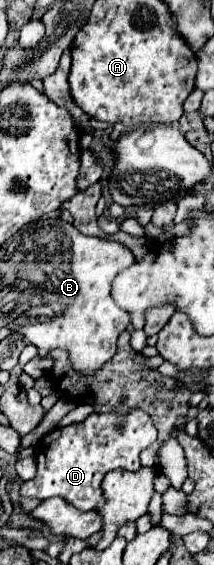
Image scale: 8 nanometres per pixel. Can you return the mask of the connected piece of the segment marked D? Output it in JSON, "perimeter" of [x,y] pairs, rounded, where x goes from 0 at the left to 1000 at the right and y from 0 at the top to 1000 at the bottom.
{"perimeter":[[[621,726],[575,758],[547,758],[556,733],[425,733],[379,750],[257,758],[173,786],[173,839],[154,850],[98,853],[89,874],[117,881],[220,885],[248,878],[294,881],[350,899],[407,906],[481,896],[472,850],[500,835],[575,828],[631,835],[659,828],[650,800],[734,779],[734,761],[668,726]]]}

